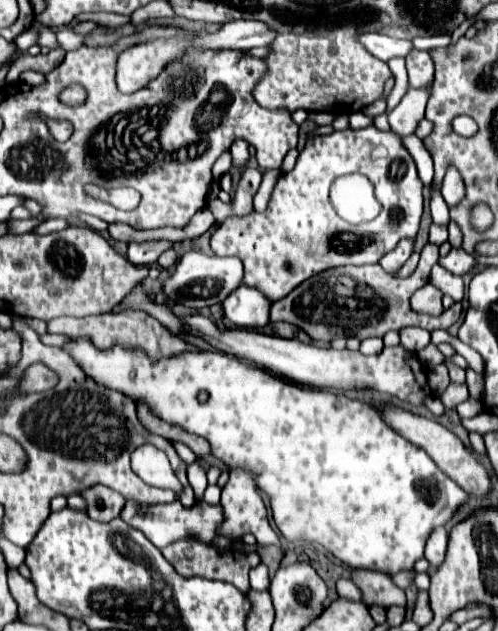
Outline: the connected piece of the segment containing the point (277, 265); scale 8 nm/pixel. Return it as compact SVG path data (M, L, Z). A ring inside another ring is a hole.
M369 125L357 131L345 129L345 131L333 131L329 135L317 135L311 141L307 141L305 149L297 157L293 171L279 177L267 211L265 213L253 211L249 217L231 217L229 221L221 223L213 231L209 245L211 245L211 251L219 257L233 255L241 259L245 267L243 283L259 289L269 301L277 301L277 299L283 299L301 281L309 279L315 273L321 273L337 265L379 263L379 259L387 255L401 237L415 237L419 231L419 221L423 213L421 189L423 189L423 183L417 175L415 163L411 155L405 151L405 147L401 145L401 139L397 133L379 131L375 125ZM347 173L363 173L373 183L375 195L383 207L377 219L361 225L351 225L335 213L329 201L329 189L339 175L347 175Z

